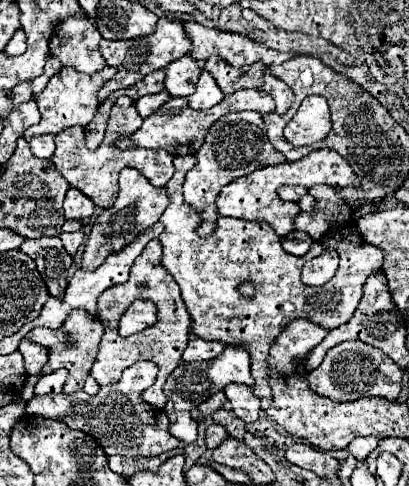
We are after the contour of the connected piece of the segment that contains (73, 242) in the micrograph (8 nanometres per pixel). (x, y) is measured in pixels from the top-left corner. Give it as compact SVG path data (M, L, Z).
M84 229L74 231L74 233L60 233L60 239L62 239L62 243L64 243L64 249L66 249L70 255L74 255L74 253L78 251L78 247L82 245L82 241L84 241Z

